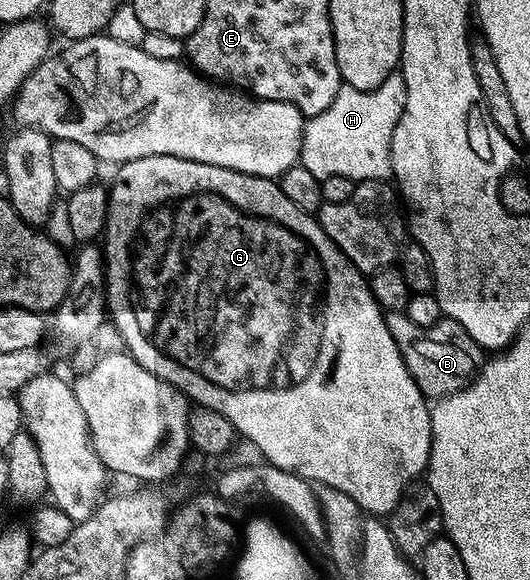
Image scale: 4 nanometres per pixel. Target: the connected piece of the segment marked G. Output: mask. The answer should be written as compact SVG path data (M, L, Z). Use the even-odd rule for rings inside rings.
M170 155L132 159L120 164L116 171L117 176L113 179L113 187L111 183L108 188L109 216L105 222L103 236L105 302L108 318L121 334L127 354L139 365L143 365L143 369L147 369L155 377L177 388L184 394L186 400L192 401L196 406L210 407L223 413L223 417L231 421L234 432L240 438L242 435L243 438L250 439L269 458L266 460L272 466L298 475L300 479L312 481L323 487L334 487L347 493L351 501L361 506L362 512L369 514L370 511L373 514L370 516L390 515L408 487L426 474L429 466L429 450L433 440L431 407L419 389L419 385L415 385L395 345L395 337L391 337L387 329L385 312L375 301L366 276L353 267L348 257L331 241L331 237L323 233L320 223L310 212L298 209L287 201L287 197L283 197L280 186L274 180ZM131 265L135 265L133 281L137 289L137 309L139 309L135 317L139 321L141 313L151 313L155 321L145 331L147 337L139 339L145 345L143 351L137 349L135 333L127 321L129 307L127 307L125 295L129 287L127 279L131 281L131 269L133 269Z

